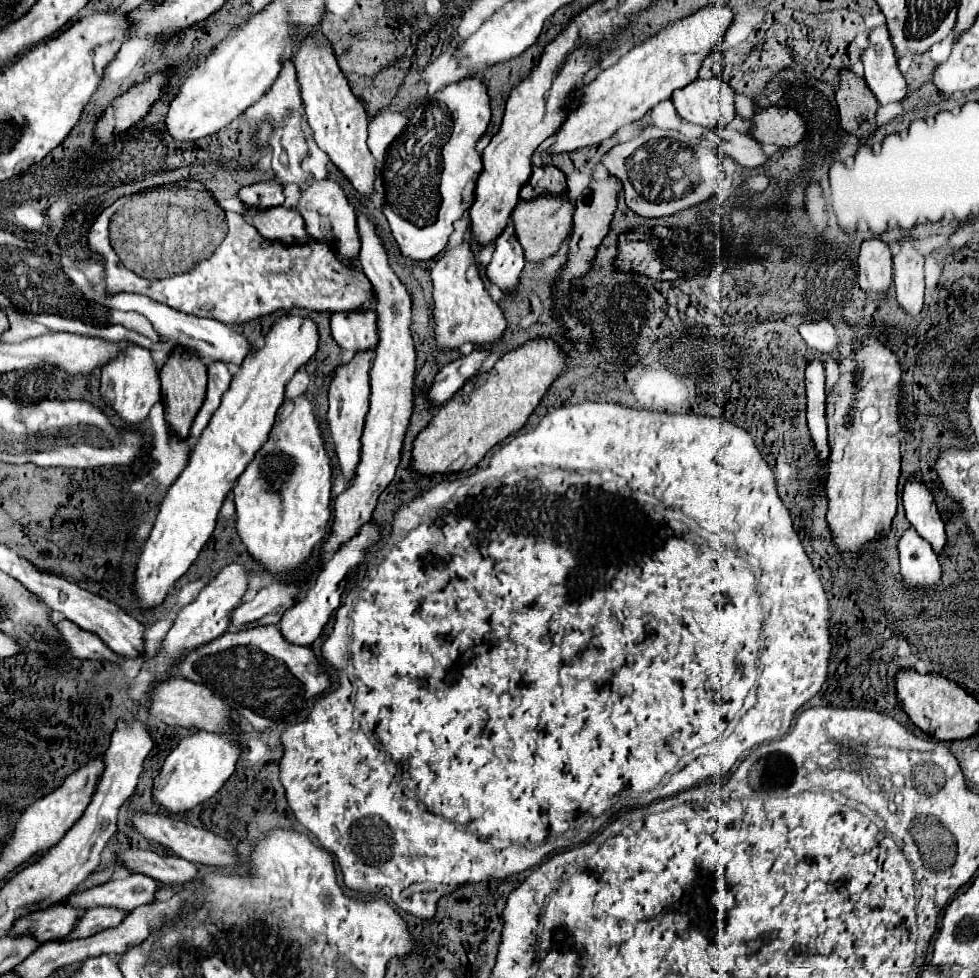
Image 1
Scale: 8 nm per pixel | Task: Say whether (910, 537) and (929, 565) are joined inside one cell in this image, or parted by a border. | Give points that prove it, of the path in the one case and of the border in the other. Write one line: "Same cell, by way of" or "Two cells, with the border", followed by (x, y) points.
Same cell, by way of (926, 557)

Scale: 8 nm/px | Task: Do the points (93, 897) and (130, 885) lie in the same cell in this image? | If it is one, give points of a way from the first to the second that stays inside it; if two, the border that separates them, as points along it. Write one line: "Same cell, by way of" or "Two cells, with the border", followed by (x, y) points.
Same cell, by way of (105, 890)

